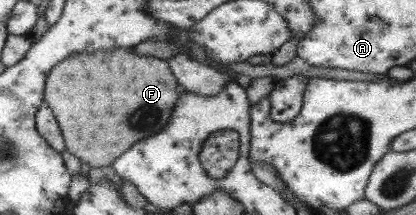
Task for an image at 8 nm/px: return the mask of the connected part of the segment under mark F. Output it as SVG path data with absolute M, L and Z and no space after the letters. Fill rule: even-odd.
M109 48L86 54L72 54L70 58L56 64L47 78L43 100L48 102L50 110L54 112L60 124L68 152L76 154L76 158L80 158L82 163L86 162L94 168L111 166L132 144L160 132L169 123L174 106L181 95L181 88L172 74L168 60L138 55L135 49L130 50L130 48Z

